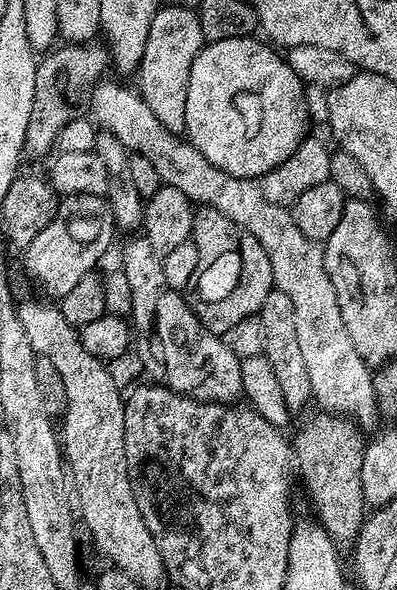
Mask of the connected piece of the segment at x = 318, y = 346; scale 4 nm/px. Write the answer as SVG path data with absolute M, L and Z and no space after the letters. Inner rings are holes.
M105 79L90 90L91 99L89 101L88 98L87 105L88 108L89 105L91 107L90 116L96 126L118 137L126 151L146 157L158 170L164 186L179 189L194 203L219 209L223 217L231 217L235 225L254 235L271 261L274 288L287 293L287 298L295 309L295 333L299 336L299 349L303 352L303 361L307 365L307 377L311 377L313 399L319 403L317 405L320 408L334 415L346 416L362 428L370 429L369 427L375 426L377 419L379 420L379 401L373 388L373 371L361 360L359 353L355 353L355 345L351 345L351 337L347 337L347 329L343 329L343 313L339 313L339 297L335 297L335 285L331 285L331 277L327 277L322 244L299 233L299 225L295 225L292 214L282 204L267 201L267 197L263 197L260 186L254 180L240 179L223 173L223 169L211 165L211 161L207 161L207 157L203 157L192 143L167 130L143 101L140 92L131 89L111 79Z

